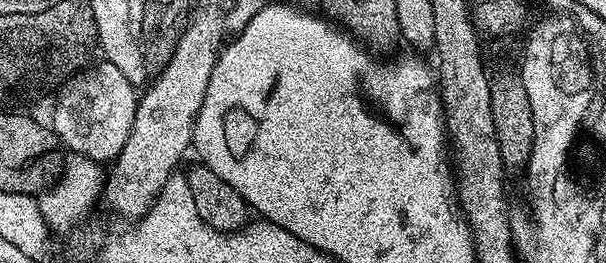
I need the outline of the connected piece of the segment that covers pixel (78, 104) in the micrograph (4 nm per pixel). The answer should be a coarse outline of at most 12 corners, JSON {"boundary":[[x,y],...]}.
{"boundary":[[99,61],[66,78],[50,126],[72,154],[116,160],[136,86]]}

